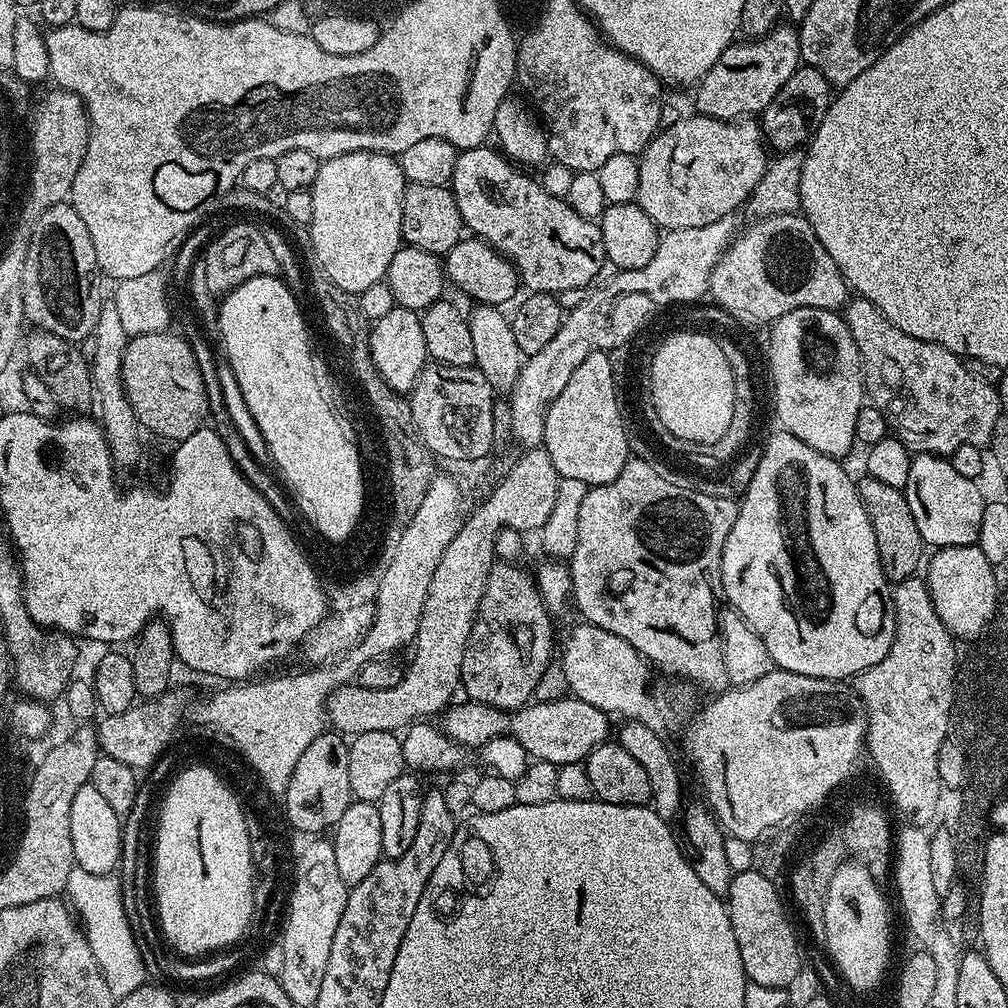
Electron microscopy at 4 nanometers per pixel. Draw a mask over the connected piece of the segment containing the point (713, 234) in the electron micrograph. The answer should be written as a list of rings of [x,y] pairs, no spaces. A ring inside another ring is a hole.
[[[729,218],[710,222],[710,226],[665,231],[661,235],[658,250],[654,250],[654,258],[650,258],[646,266],[638,270],[617,271],[616,277],[605,288],[597,292],[589,291],[589,296],[572,313],[569,311],[563,317],[560,328],[550,342],[525,359],[516,384],[507,397],[515,443],[521,449],[543,445],[546,414],[550,406],[558,394],[562,394],[566,382],[570,382],[574,370],[586,362],[591,352],[611,353],[620,350],[620,341],[627,340],[633,329],[641,325],[644,316],[653,313],[656,306],[701,292],[712,261],[727,252],[728,245],[737,235],[738,227],[734,221]]]

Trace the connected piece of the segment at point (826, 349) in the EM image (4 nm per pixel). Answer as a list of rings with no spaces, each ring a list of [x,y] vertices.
[[[823,308],[821,312],[796,312],[777,324],[772,341],[772,362],[779,393],[780,416],[792,428],[794,438],[802,438],[806,446],[814,446],[822,454],[844,458],[857,443],[858,410],[865,407],[864,371],[858,346],[839,311]]]

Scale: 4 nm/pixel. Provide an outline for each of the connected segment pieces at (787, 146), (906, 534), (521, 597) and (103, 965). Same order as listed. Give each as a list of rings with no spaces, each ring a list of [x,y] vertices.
[[[807,66],[796,68],[794,74],[786,78],[786,86],[774,94],[770,106],[766,106],[762,114],[762,135],[767,147],[777,153],[804,148],[822,122],[826,110],[832,105],[832,97],[828,80],[822,78],[818,70]]]
[[[867,474],[861,476],[856,489],[862,498],[862,506],[870,518],[870,526],[874,526],[874,542],[878,542],[878,558],[882,562],[884,577],[890,582],[895,582],[917,575],[925,559],[926,545],[922,534],[918,534],[918,525],[914,523],[910,502],[906,502],[901,489],[886,486],[878,482],[878,478]]]
[[[493,563],[490,574],[486,578],[486,590],[482,594],[482,602],[478,602],[478,614],[474,618],[474,626],[470,630],[470,638],[466,642],[466,654],[462,654],[462,670],[460,683],[469,701],[485,704],[491,708],[515,710],[524,707],[533,699],[536,687],[552,660],[552,620],[553,613],[544,605],[540,589],[536,586],[536,577],[523,566],[511,563]]]
[[[73,866],[66,896],[82,925],[84,937],[88,939],[90,954],[94,954],[94,962],[98,962],[102,978],[106,978],[110,994],[117,1001],[126,998],[126,994],[134,994],[134,990],[146,983],[150,973],[142,962],[142,954],[138,954],[138,942],[126,914],[121,881],[115,875],[90,874],[90,870]]]

